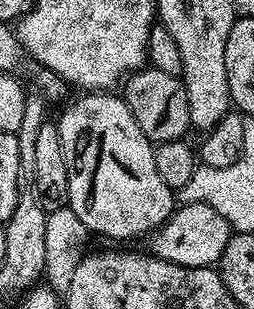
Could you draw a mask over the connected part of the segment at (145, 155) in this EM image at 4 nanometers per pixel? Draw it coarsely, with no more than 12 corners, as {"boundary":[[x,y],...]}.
{"boundary":[[122,96],[57,118],[88,234],[146,238],[177,208]]}

